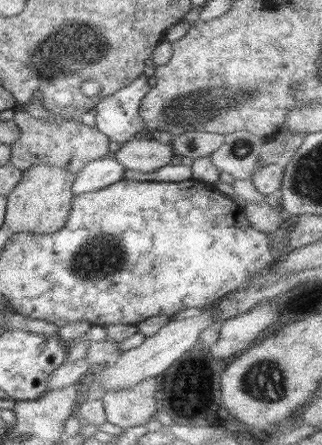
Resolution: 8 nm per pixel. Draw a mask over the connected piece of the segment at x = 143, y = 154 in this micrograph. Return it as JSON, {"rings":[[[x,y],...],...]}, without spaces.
{"rings":[[[149,137],[143,140],[131,139],[122,144],[115,152],[118,160],[126,170],[138,172],[154,172],[171,162],[173,149],[170,144],[162,144]]]}

